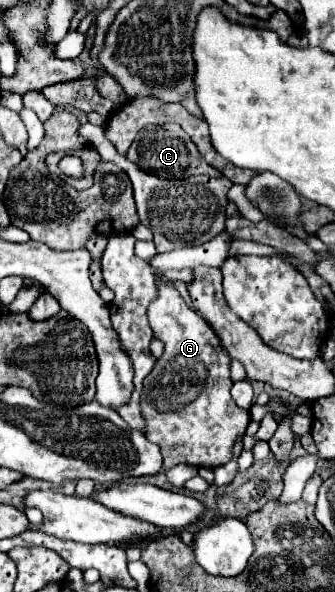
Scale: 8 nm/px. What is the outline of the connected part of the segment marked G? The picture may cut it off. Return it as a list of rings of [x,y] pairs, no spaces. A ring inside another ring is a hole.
[[[153,273],[157,283],[157,297],[147,307],[149,325],[157,339],[163,341],[165,351],[157,359],[153,371],[143,379],[143,393],[141,393],[141,415],[145,419],[145,437],[161,447],[163,455],[163,469],[171,469],[179,463],[193,465],[193,467],[209,467],[215,469],[225,465],[231,459],[231,449],[239,433],[247,429],[249,411],[241,411],[231,399],[231,377],[229,377],[229,363],[231,357],[221,347],[221,339],[217,333],[201,319],[197,311],[187,307],[183,297],[173,287],[173,281],[163,279],[161,273]]]

